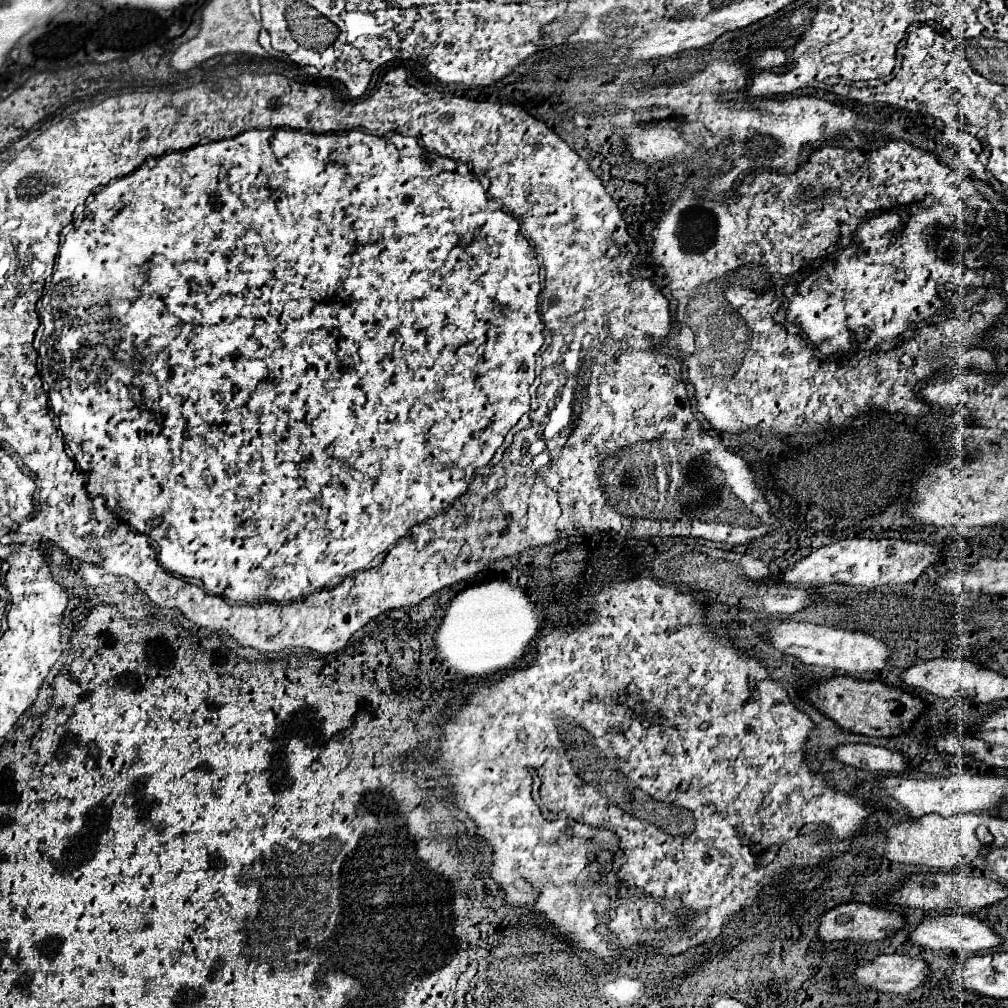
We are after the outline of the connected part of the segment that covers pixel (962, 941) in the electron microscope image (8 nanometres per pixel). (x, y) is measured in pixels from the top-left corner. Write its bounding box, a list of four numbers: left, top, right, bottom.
[910,916,1002,952]

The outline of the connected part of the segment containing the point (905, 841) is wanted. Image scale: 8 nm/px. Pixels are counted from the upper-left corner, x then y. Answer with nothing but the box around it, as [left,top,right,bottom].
[884,814,1006,870]

